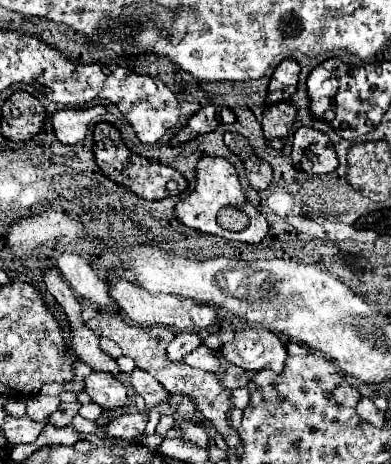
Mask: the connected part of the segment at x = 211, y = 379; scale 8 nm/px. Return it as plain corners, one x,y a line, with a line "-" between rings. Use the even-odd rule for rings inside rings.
104,311
99,313
94,319
90,319
86,322
86,325
96,333
96,335
102,335
102,337
108,337
112,339
114,343
118,343
118,347
124,351
124,355
132,357
136,361
136,367
138,369
144,369
148,371
156,381
162,383
162,387
170,393
170,395
176,395
176,393
186,393
190,395
202,415
214,423
217,431
222,433
222,437
228,447
236,447
241,442
238,432
230,425
228,425
228,411
230,411
230,393
226,387
220,385
220,379
216,373
208,373
208,371
200,371
200,369
194,369
194,367
188,367
184,361
170,361
166,357
166,347
168,343
176,337
176,333
170,329
170,327
164,327
164,325
156,325
156,327
148,327
148,325
128,325
118,313
112,313
112,311

